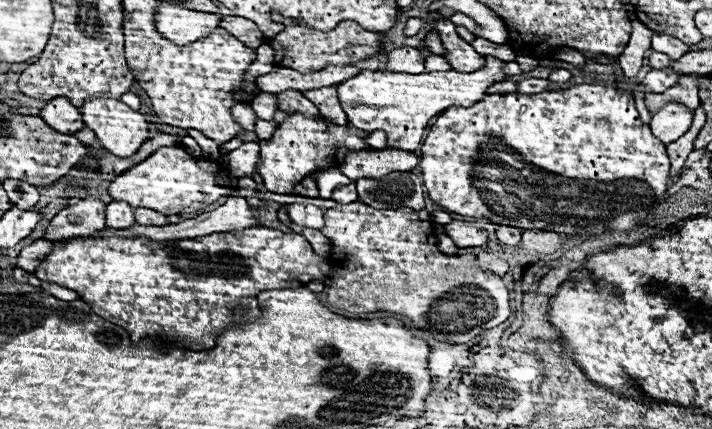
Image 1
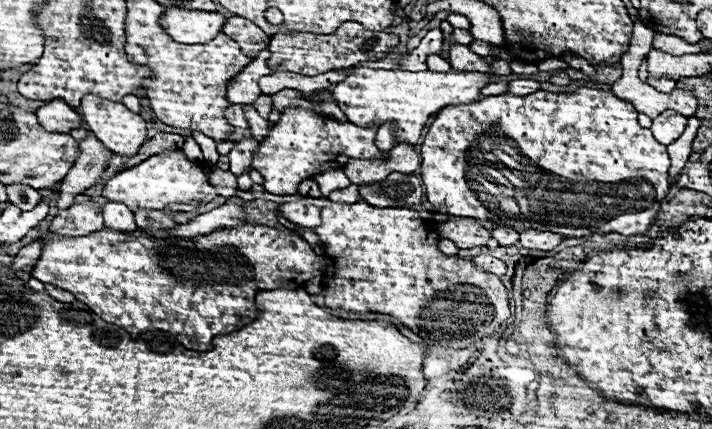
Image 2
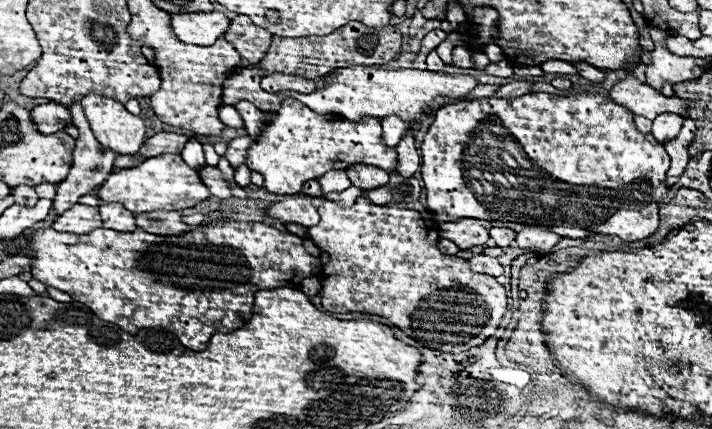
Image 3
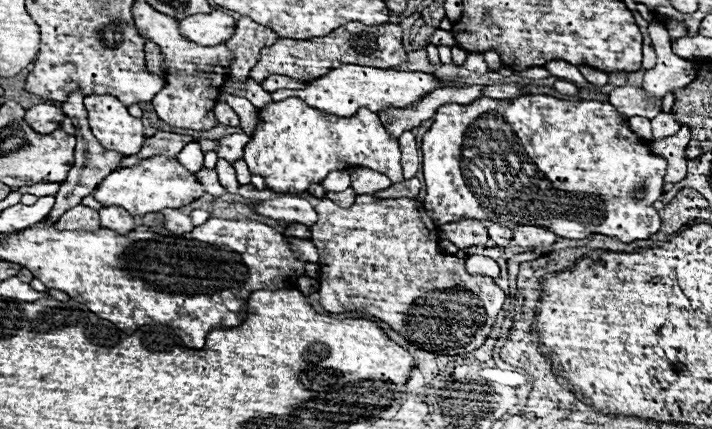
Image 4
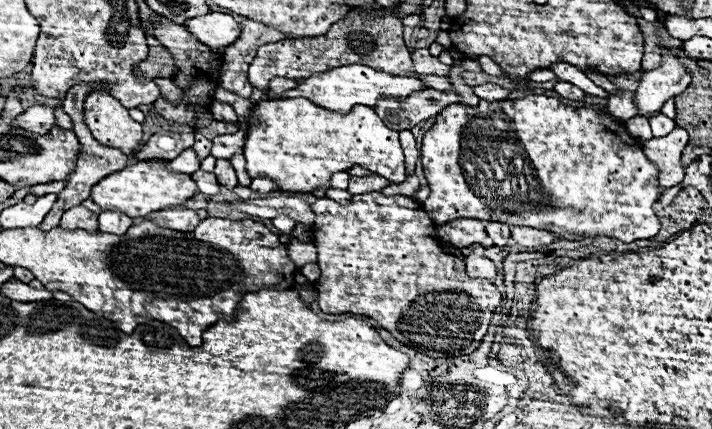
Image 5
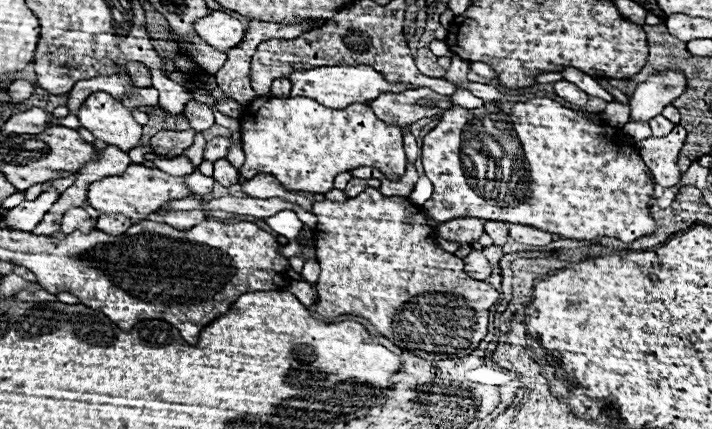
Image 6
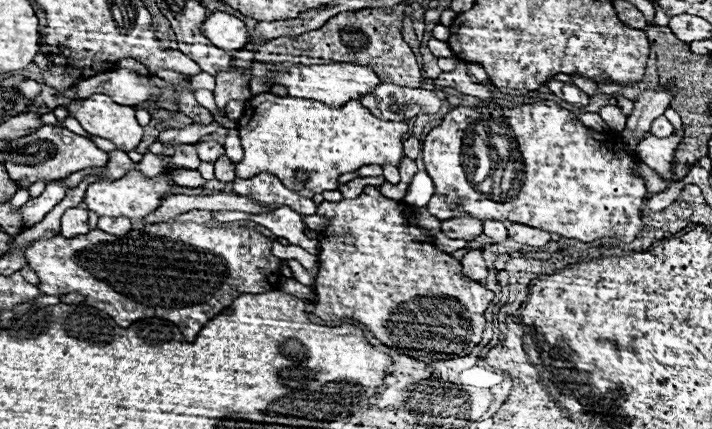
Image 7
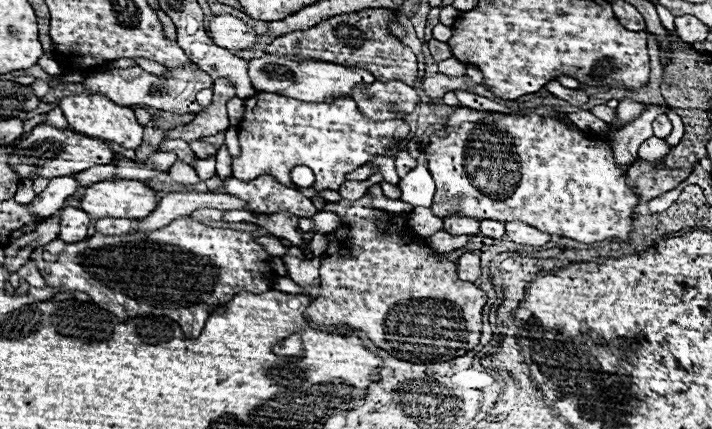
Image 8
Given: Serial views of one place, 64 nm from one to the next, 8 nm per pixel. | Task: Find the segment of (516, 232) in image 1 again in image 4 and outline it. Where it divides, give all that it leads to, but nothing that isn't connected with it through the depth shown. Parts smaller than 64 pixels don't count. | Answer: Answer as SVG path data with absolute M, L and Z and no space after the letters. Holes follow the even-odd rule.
M492 224L488 228L488 234L496 242L496 246L500 246L500 248L506 248L512 240L512 230L506 228L506 226L500 226L500 224Z

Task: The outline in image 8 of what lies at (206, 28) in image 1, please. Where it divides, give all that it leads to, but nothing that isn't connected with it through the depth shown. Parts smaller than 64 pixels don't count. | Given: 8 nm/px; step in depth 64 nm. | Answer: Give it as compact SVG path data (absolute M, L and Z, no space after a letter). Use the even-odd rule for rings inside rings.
M218 14L212 18L210 38L216 46L226 50L248 50L256 44L256 32L230 14Z

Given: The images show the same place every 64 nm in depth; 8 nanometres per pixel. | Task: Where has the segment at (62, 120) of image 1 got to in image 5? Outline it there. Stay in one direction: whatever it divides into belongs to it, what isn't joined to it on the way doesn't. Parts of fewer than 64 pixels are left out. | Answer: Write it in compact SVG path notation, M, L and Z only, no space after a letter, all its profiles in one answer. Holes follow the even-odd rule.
M30 106L26 112L16 118L14 126L20 126L24 130L32 130L34 134L48 134L52 126L56 126L54 120L54 108L50 106Z

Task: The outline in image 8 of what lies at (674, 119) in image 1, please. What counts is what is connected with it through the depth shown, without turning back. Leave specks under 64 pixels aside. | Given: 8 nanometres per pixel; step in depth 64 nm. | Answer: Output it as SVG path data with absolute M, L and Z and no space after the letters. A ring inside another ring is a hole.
M660 114L660 116L654 120L654 136L666 138L666 136L670 136L670 132L672 132L672 124L670 124L668 116L666 116L666 114Z

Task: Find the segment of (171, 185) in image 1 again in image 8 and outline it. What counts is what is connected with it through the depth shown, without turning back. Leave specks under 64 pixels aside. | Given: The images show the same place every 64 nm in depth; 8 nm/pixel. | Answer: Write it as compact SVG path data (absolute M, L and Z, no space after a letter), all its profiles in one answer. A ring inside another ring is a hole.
M104 180L86 188L80 208L92 218L146 218L156 208L156 190L138 180Z

